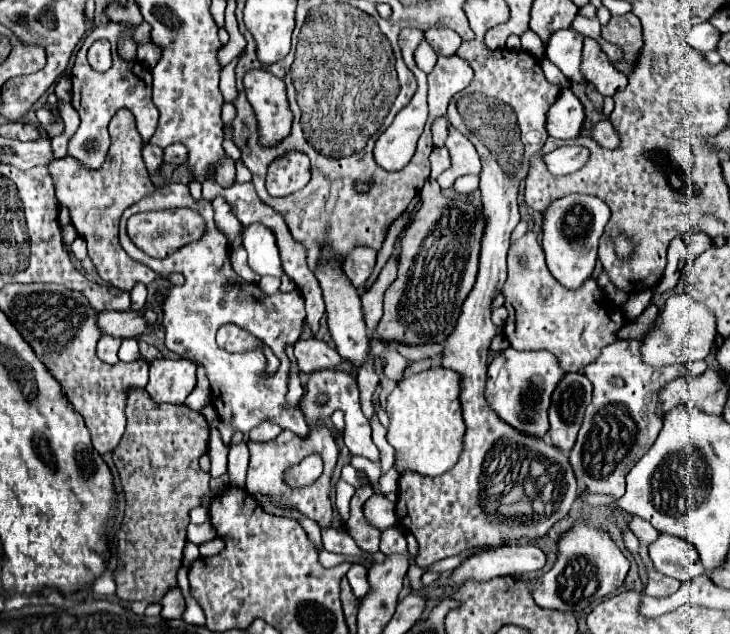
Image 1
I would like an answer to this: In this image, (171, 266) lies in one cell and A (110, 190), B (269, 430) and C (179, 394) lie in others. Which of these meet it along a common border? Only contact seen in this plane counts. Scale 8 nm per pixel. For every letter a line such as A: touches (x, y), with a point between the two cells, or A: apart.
A: touches (122, 246)
B: touches (265, 421)
C: touches (187, 358)

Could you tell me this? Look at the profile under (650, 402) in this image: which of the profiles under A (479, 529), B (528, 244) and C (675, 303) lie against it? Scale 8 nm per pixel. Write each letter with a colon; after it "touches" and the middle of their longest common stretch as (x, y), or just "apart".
A: touches (572, 470)
B: touches (600, 353)
C: touches (654, 366)

